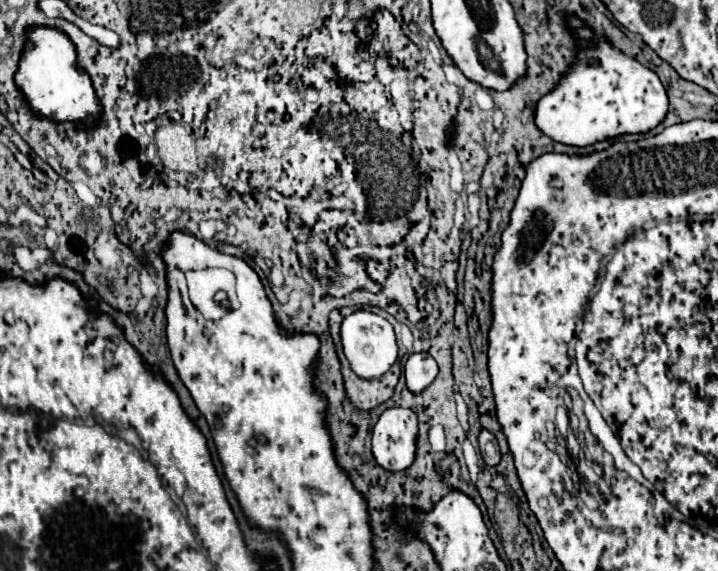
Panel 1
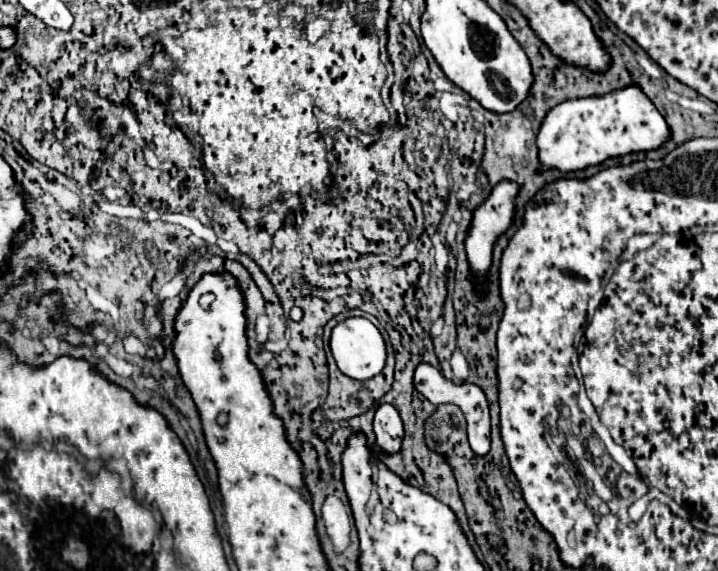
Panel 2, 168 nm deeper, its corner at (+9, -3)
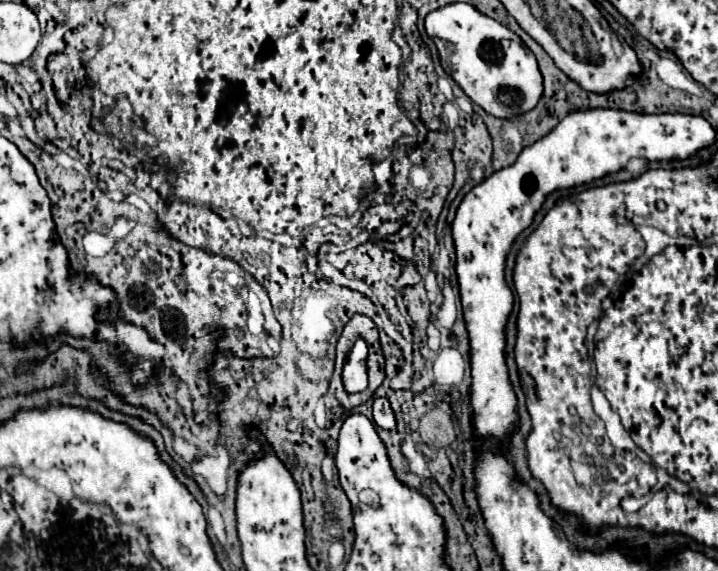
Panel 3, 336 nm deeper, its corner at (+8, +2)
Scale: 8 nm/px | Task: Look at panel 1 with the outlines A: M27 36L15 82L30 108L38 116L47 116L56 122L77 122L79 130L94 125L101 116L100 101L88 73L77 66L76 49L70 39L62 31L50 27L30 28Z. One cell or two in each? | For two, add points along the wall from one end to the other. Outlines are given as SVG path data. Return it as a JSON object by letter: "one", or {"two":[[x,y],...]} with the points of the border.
{"A":"one"}

